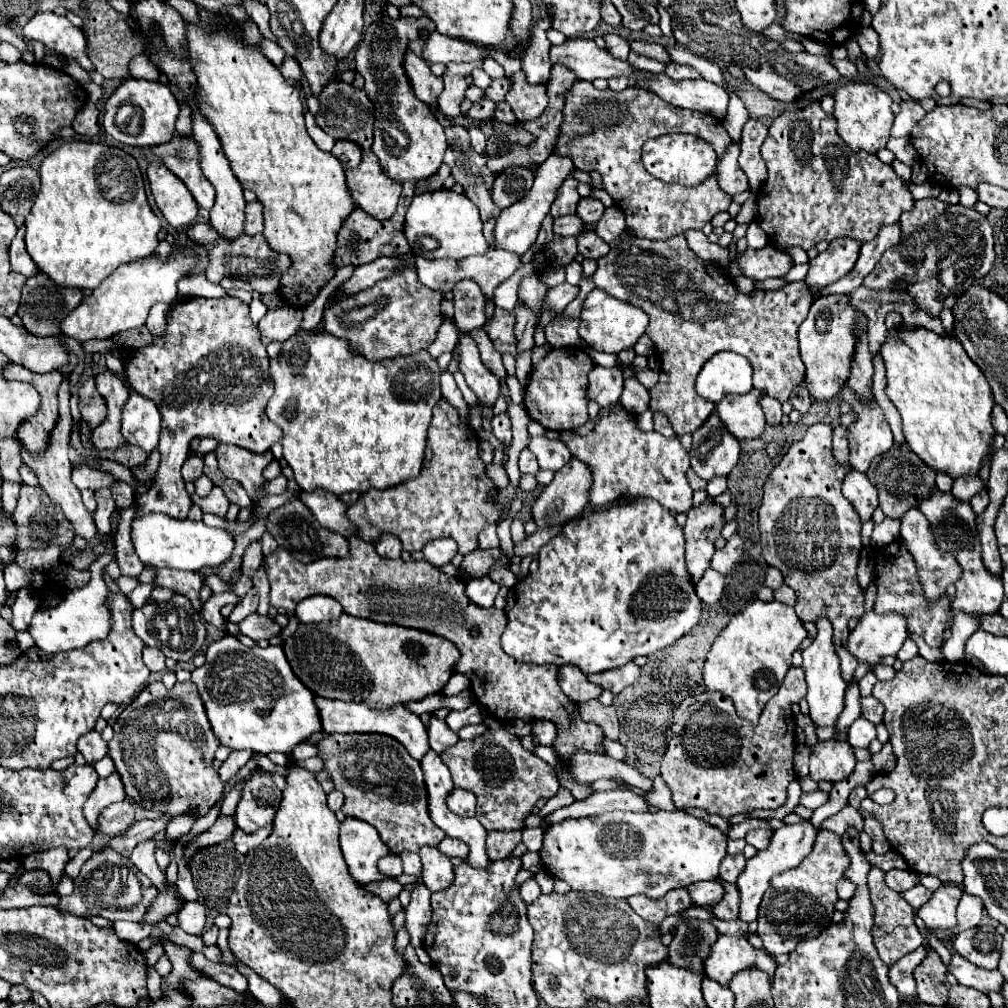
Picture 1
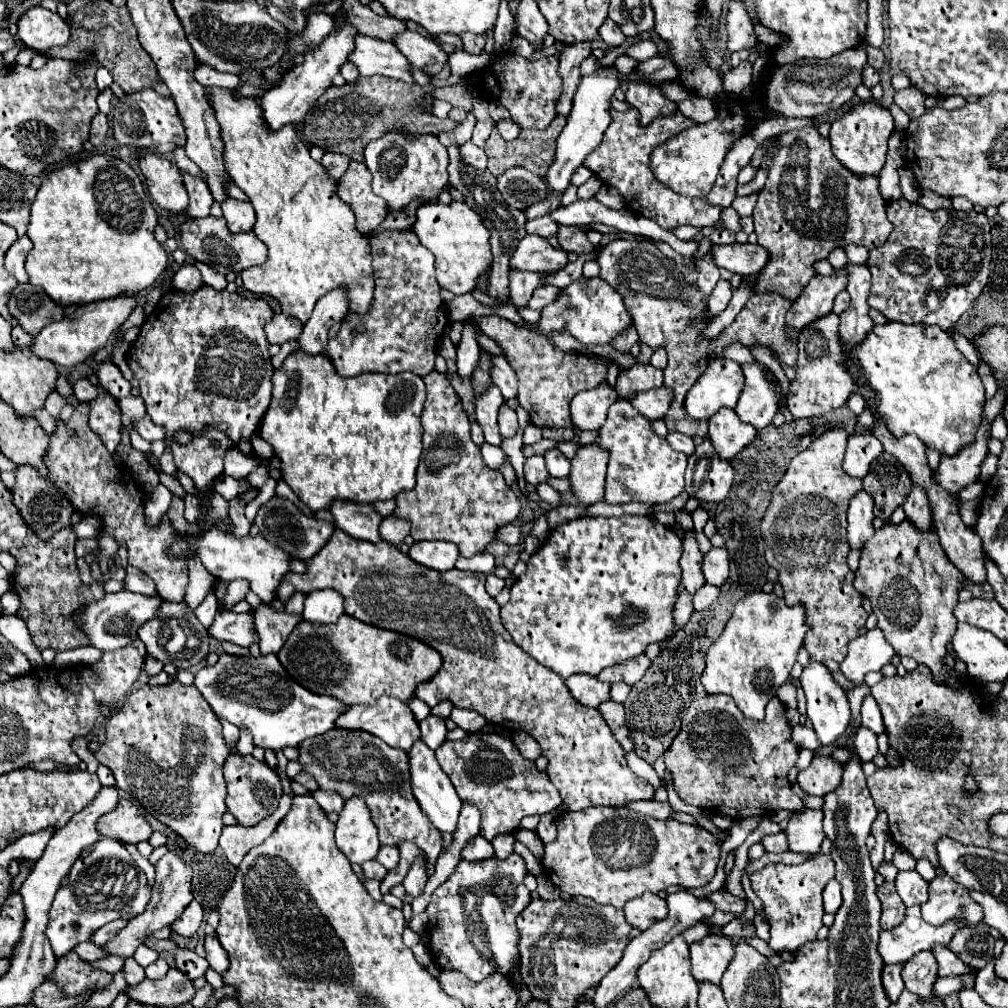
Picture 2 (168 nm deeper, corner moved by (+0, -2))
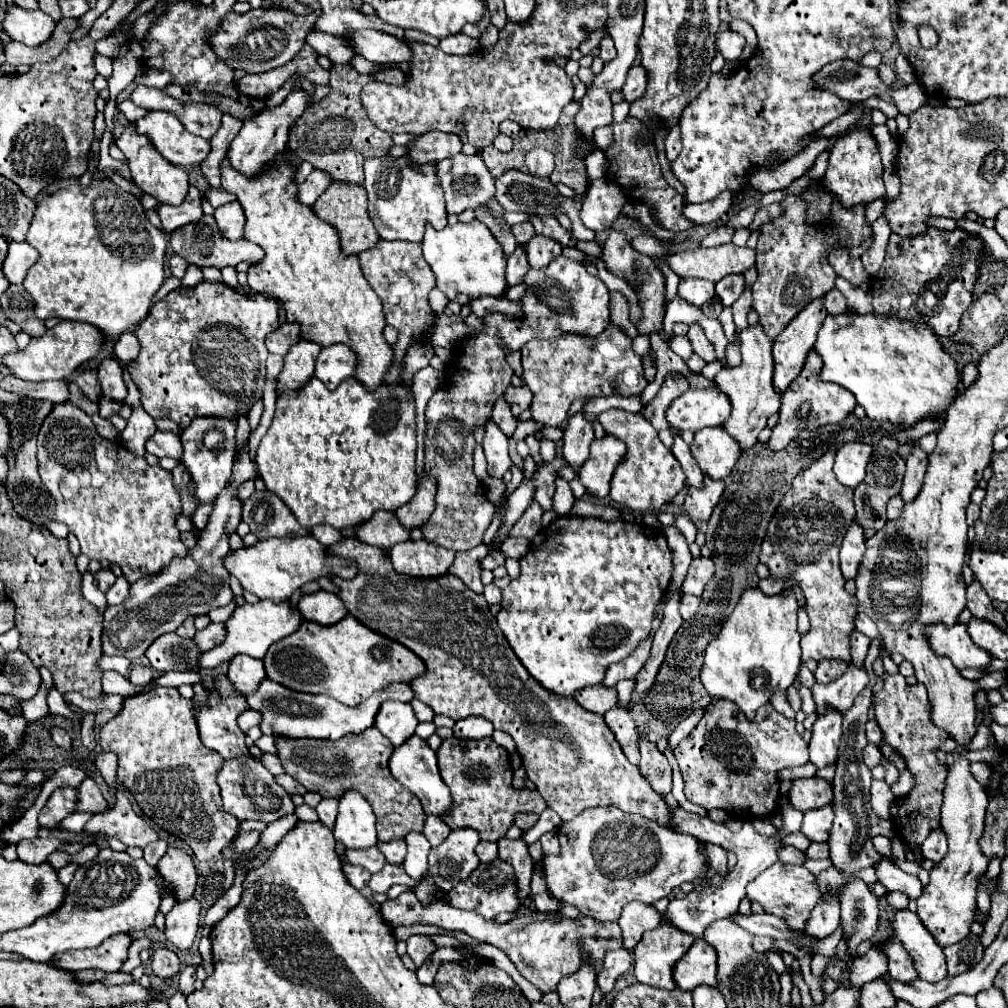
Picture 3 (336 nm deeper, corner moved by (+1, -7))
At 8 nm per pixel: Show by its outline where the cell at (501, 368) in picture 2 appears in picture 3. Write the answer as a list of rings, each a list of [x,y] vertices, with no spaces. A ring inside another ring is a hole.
[[[524,385],[522,387],[508,387],[504,397],[508,399],[514,417],[520,417],[520,413],[530,409],[530,405],[532,405],[532,391]]]

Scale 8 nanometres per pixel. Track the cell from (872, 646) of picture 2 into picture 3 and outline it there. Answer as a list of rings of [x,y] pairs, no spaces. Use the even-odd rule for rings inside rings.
[[[848,667],[848,671],[838,677],[836,681],[830,681],[828,685],[814,685],[812,691],[812,699],[816,703],[816,711],[818,715],[824,715],[826,709],[834,709],[838,713],[846,713],[854,699],[860,695],[860,691],[868,685],[868,671],[866,669],[856,669],[856,667]]]

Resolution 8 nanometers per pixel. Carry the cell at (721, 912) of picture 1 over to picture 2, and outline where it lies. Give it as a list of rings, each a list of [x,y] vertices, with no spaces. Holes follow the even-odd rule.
[[[733,918],[729,924],[725,924],[725,926],[721,928],[721,932],[723,932],[725,936],[755,936],[753,926],[743,926],[739,918]]]

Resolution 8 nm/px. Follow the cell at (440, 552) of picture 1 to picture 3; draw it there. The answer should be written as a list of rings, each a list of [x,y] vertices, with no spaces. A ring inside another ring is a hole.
[[[404,541],[390,549],[390,561],[396,573],[408,577],[440,577],[448,573],[454,561],[454,551],[436,543]]]

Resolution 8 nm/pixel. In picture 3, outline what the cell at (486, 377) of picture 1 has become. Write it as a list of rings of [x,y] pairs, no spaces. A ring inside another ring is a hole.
[[[488,423],[482,447],[488,461],[488,475],[502,479],[504,473],[512,467],[512,461],[508,455],[508,437],[498,431],[496,423]]]

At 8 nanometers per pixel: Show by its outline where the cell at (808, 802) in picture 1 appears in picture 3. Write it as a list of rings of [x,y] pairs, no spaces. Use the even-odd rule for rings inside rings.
[[[716,701],[710,705],[698,727],[682,739],[674,747],[674,757],[680,765],[682,777],[684,777],[684,793],[686,797],[704,807],[706,811],[710,809],[724,809],[732,811],[732,815],[738,817],[766,817],[776,809],[778,801],[778,771],[784,767],[796,767],[798,763],[808,763],[808,745],[806,741],[796,733],[794,729],[796,721],[786,719],[770,703],[760,707],[756,711],[754,719],[746,719],[746,715],[736,707],[732,701]]]

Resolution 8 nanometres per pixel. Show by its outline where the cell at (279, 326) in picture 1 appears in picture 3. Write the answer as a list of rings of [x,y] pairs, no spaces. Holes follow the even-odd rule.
[[[284,323],[278,327],[278,331],[268,335],[266,347],[270,353],[284,357],[290,351],[290,347],[296,345],[298,341],[300,341],[300,325],[298,323]]]

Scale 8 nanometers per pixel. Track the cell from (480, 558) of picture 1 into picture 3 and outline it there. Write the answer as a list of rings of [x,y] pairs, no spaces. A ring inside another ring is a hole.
[[[510,537],[510,539],[506,539],[506,541],[500,545],[500,549],[504,551],[506,557],[520,559],[520,557],[524,557],[524,555],[528,553],[528,545],[530,545],[530,541],[524,539],[524,537]]]

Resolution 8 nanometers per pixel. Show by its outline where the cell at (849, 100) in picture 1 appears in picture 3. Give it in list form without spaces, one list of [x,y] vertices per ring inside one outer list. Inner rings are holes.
[[[852,129],[834,141],[822,183],[824,187],[828,187],[830,193],[838,197],[844,209],[852,209],[856,205],[868,205],[870,201],[884,197],[880,151],[868,129]]]

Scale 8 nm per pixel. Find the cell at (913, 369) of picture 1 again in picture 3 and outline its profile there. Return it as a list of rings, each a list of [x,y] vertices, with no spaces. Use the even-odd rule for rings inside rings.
[[[872,313],[826,315],[814,349],[822,357],[820,381],[832,381],[848,389],[856,397],[858,405],[866,409],[866,415],[876,421],[914,425],[920,419],[940,415],[940,409],[946,409],[962,389],[954,359],[942,351],[934,331],[930,331],[930,327],[924,327],[922,323],[910,323],[892,315]]]

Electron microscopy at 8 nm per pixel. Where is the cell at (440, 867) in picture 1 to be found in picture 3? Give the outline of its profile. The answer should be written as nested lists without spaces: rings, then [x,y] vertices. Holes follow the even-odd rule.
[[[392,839],[392,841],[378,841],[376,847],[382,851],[382,855],[386,857],[388,863],[394,863],[394,865],[402,865],[404,861],[404,855],[406,855],[406,843],[404,839]]]

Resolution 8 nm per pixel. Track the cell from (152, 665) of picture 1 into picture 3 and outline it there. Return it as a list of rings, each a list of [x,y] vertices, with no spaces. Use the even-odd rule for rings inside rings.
[[[134,665],[130,669],[130,675],[128,679],[134,683],[134,685],[148,685],[152,679],[154,679],[154,673],[150,667],[144,667],[144,665]]]

